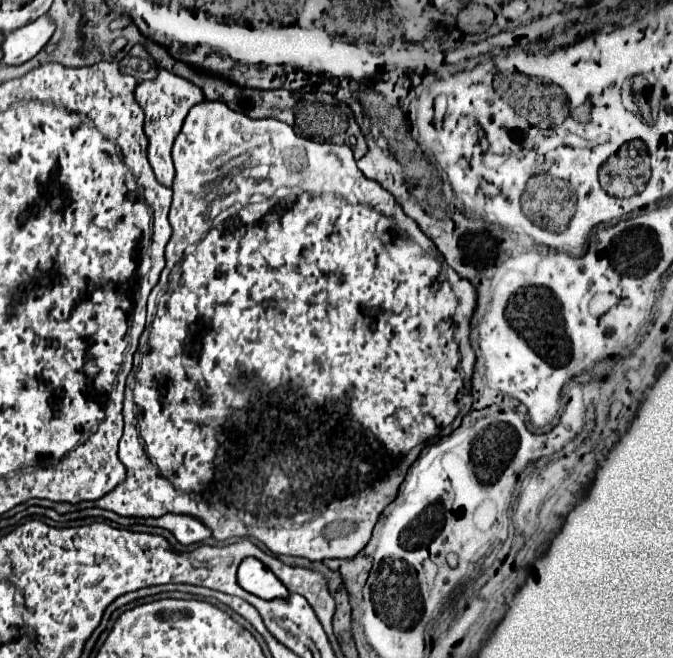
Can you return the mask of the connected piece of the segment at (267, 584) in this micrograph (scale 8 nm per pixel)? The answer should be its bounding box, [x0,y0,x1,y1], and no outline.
[238,558,288,600]

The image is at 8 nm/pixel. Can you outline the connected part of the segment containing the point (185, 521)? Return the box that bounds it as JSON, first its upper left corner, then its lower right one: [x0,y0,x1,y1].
[142,514,212,546]

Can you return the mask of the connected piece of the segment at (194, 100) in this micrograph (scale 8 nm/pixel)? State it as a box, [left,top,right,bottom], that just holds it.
[134,68,204,186]

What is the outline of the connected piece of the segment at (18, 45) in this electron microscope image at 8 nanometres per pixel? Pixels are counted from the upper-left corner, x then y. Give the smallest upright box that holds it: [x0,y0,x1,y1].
[2,14,54,66]

